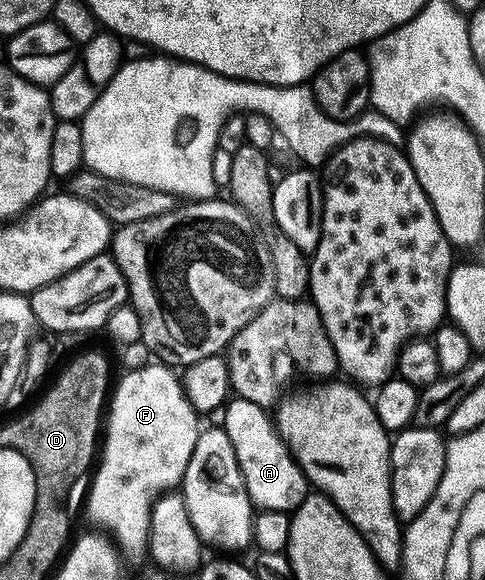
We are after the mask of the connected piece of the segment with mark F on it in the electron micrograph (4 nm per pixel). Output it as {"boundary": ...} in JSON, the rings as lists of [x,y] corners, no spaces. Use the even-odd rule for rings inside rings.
{"boundary":[[[149,362],[144,368],[125,371],[125,376],[117,384],[115,381],[110,407],[106,412],[102,451],[94,468],[96,477],[88,492],[89,518],[97,524],[97,529],[110,534],[116,548],[132,560],[140,560],[143,556],[145,559],[148,552],[148,531],[152,525],[152,507],[161,496],[181,487],[187,463],[190,462],[202,429],[201,417],[190,406],[181,377],[172,372],[175,371],[165,363]]]}

